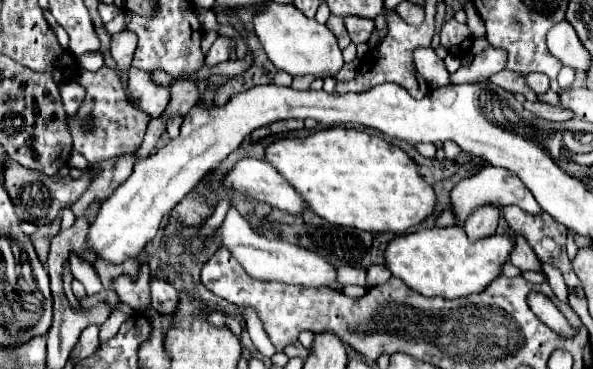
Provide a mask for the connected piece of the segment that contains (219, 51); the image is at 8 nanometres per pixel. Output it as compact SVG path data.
M219 36L215 42L213 42L213 46L211 46L211 50L209 50L209 54L205 56L205 62L209 64L209 66L215 66L217 62L223 62L223 60L227 60L229 58L229 54L231 54L231 38L227 38L227 36Z

